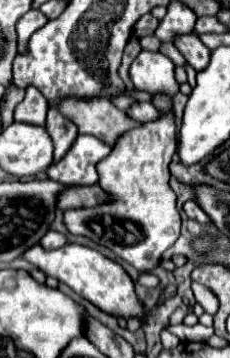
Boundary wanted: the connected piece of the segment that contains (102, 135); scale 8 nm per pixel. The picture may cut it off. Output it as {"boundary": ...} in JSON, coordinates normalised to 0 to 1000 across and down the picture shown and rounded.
{"boundary":[[[296,268],[261,279],[261,318],[339,352],[348,374],[417,380],[478,408],[504,385],[600,346],[513,307],[470,274],[330,274]]]}

